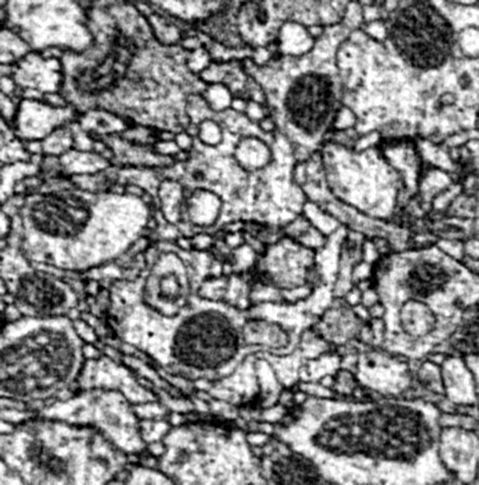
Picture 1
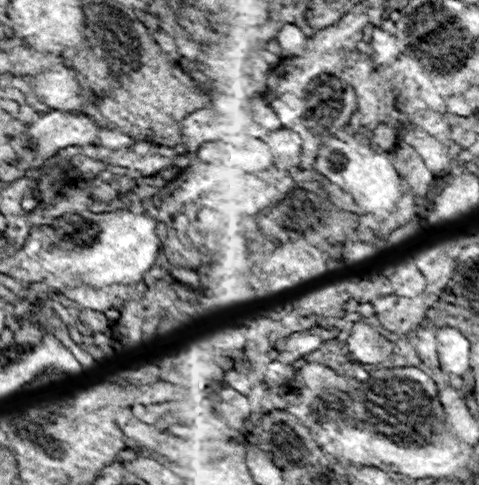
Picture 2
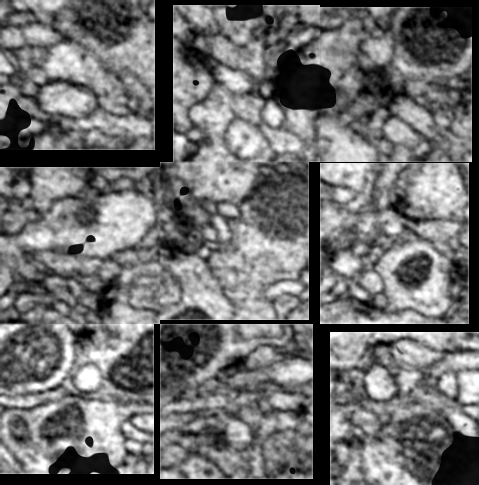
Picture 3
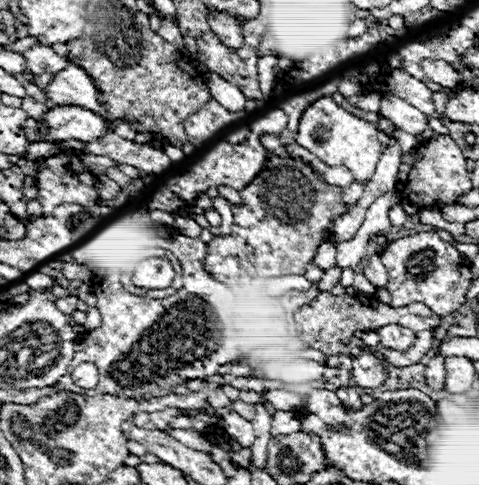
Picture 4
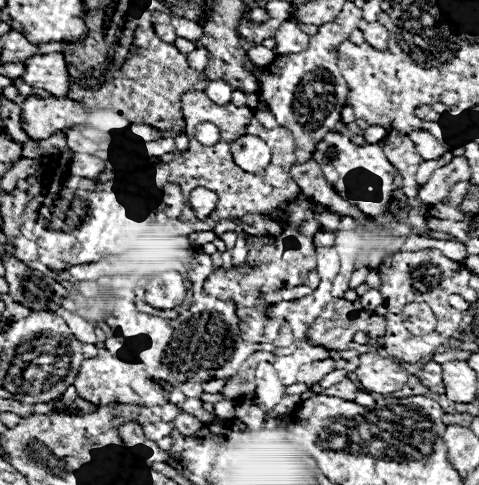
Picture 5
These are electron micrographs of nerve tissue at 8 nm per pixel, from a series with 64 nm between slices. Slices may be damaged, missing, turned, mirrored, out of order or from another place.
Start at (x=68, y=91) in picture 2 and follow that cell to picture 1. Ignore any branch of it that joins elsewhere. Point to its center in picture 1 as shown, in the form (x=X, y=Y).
(x=32, y=71)

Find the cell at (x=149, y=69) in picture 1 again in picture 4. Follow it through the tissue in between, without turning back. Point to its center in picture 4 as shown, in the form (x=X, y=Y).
(x=138, y=76)

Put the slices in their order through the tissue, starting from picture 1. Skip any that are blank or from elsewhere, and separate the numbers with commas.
1, 5, 2, 4, 3

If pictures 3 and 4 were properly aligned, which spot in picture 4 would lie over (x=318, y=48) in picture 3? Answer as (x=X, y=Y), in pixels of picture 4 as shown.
(x=315, y=62)

